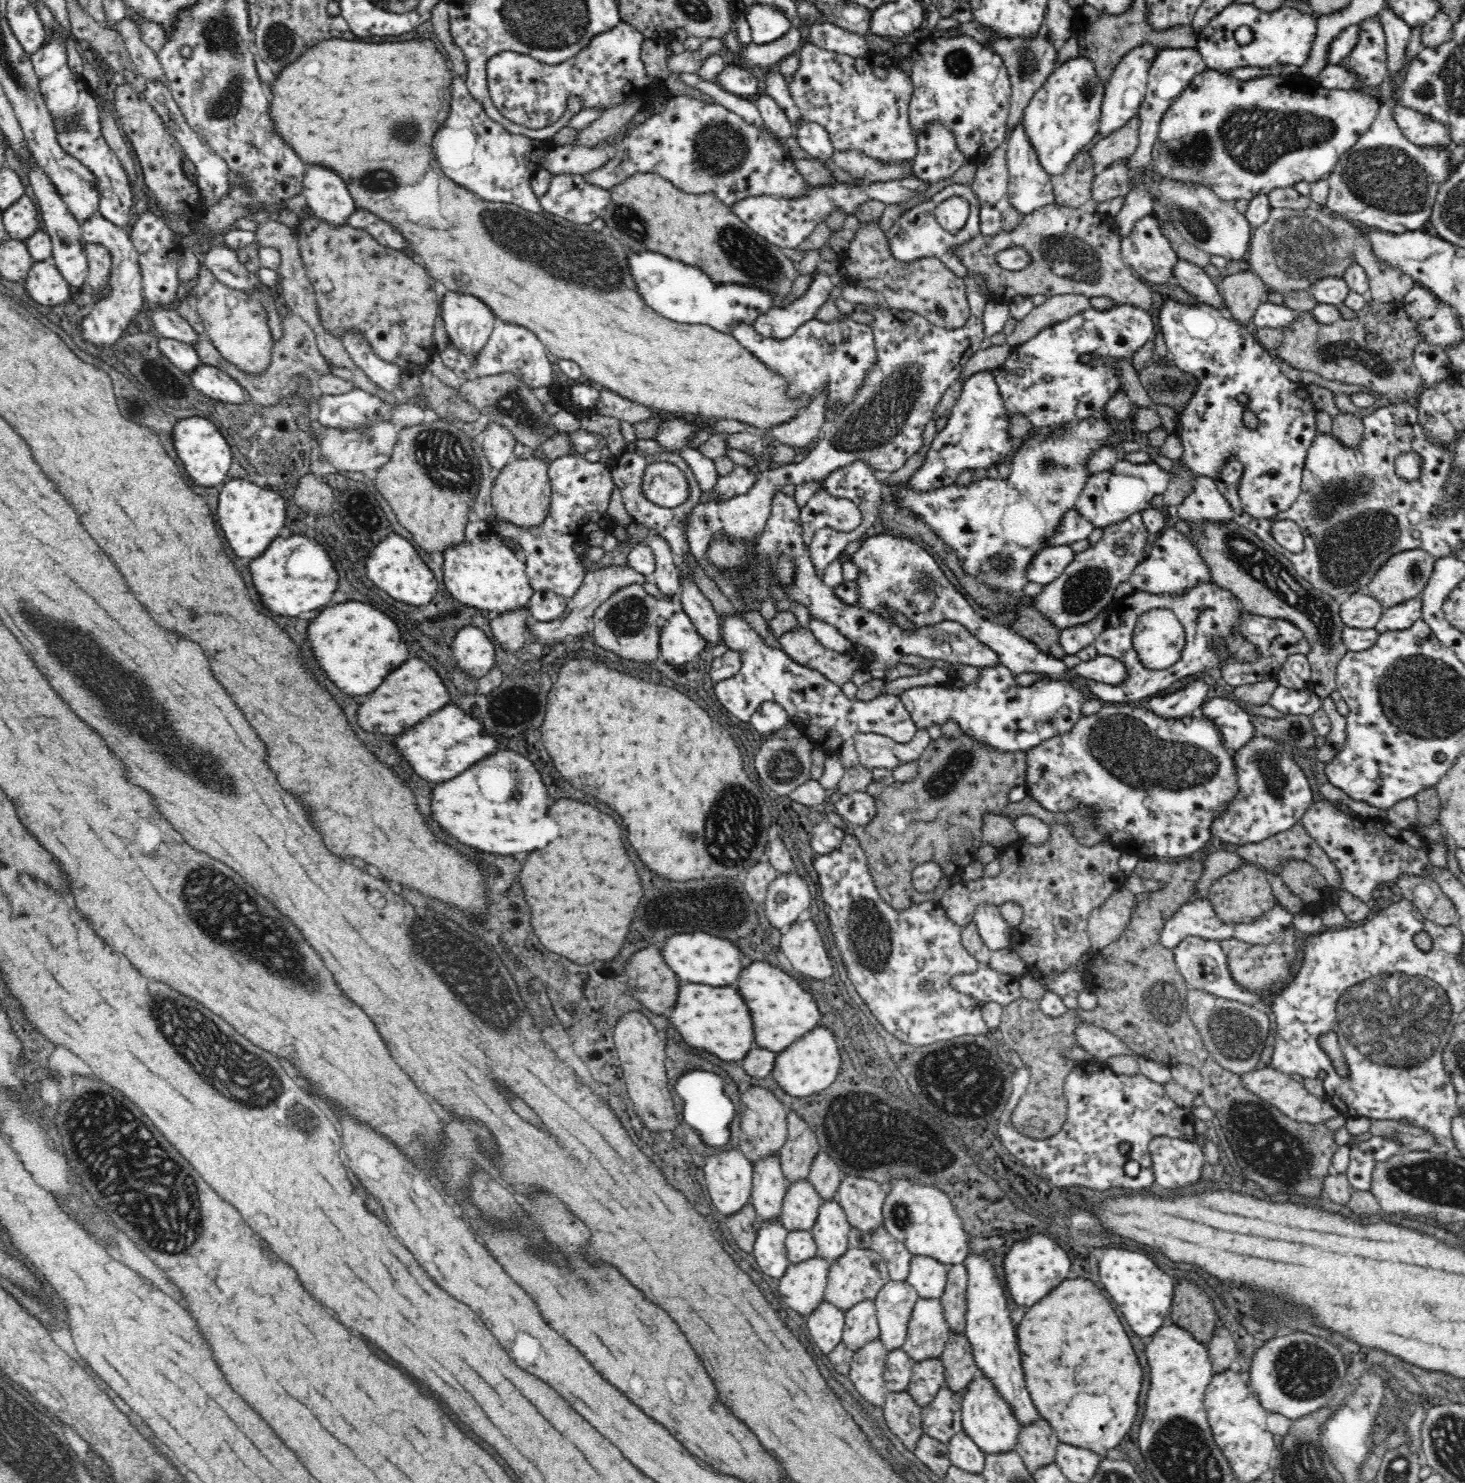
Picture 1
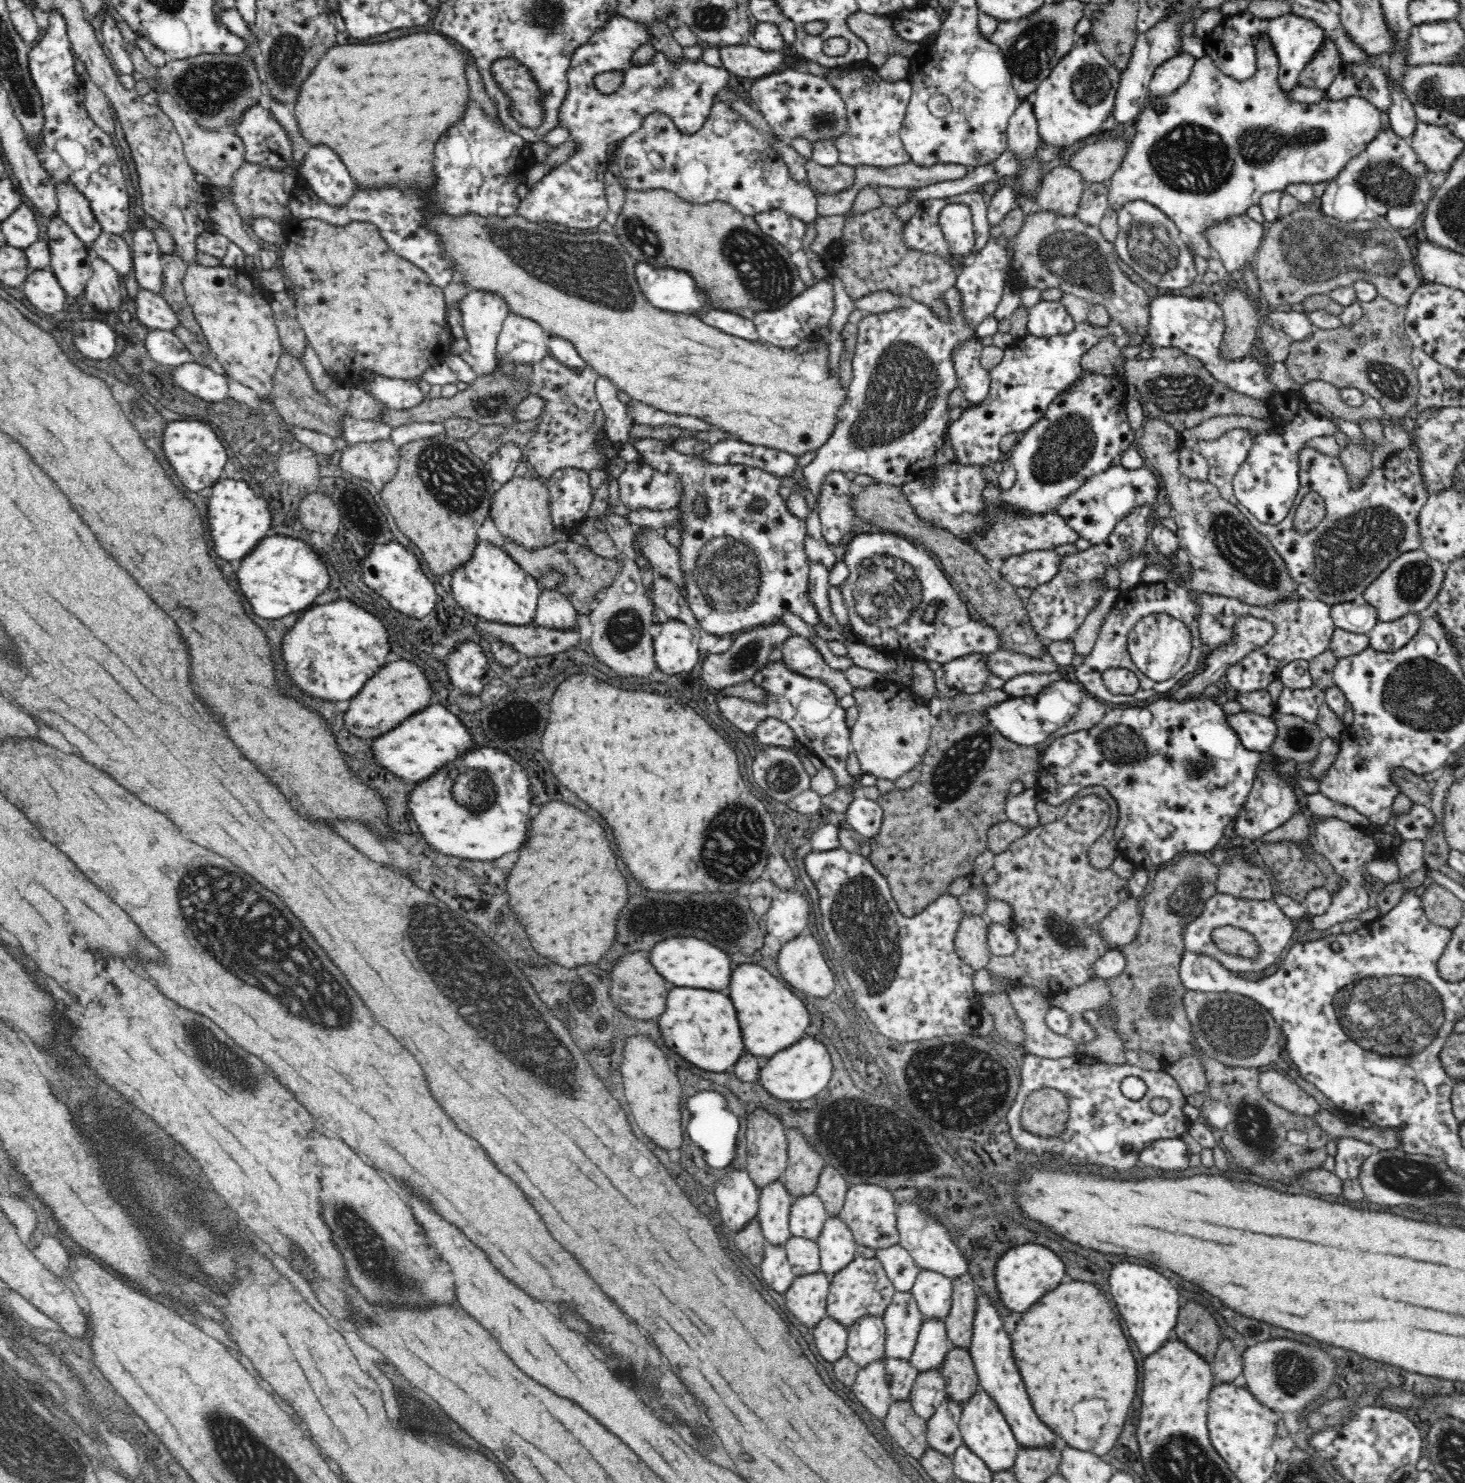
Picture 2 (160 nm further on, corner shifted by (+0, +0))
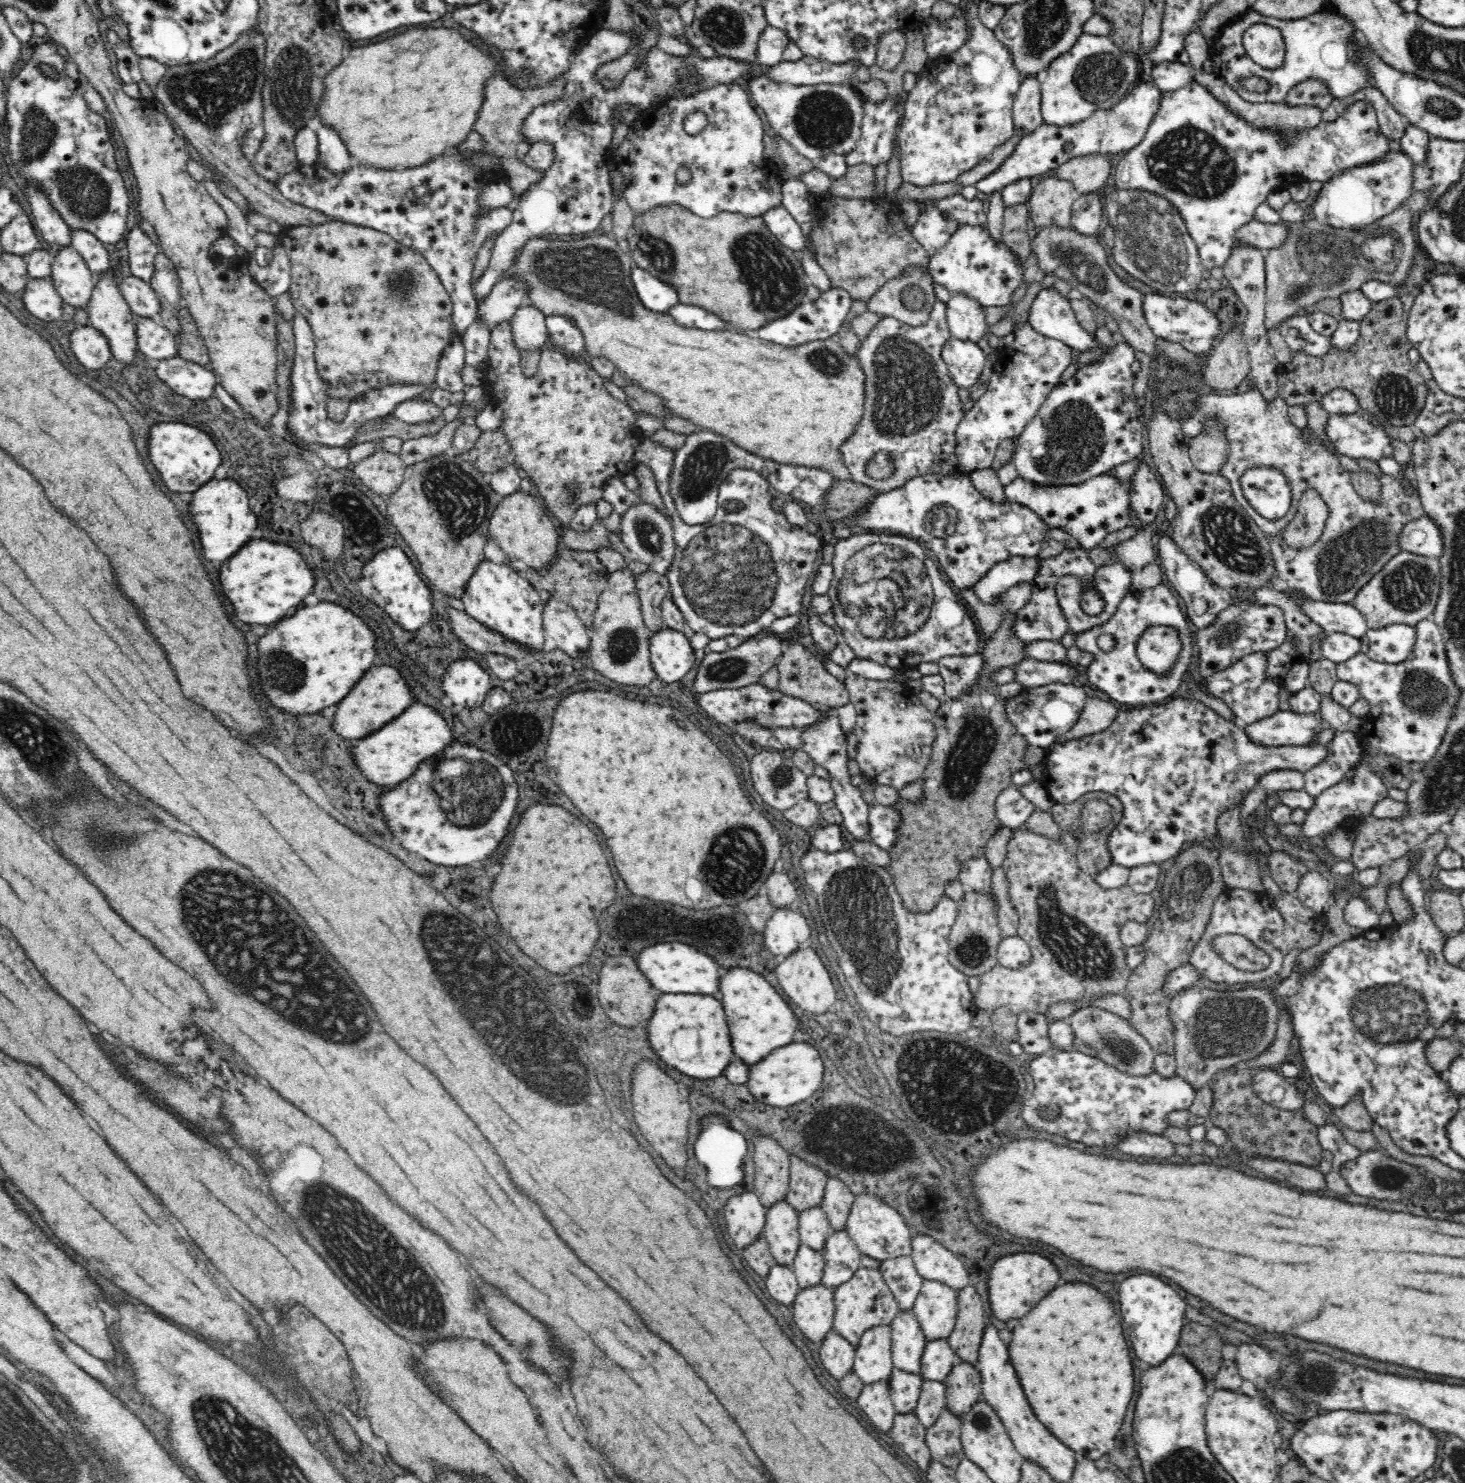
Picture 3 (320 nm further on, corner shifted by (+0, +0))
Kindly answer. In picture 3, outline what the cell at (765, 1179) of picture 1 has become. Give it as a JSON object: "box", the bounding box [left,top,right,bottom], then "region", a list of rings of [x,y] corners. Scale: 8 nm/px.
{"box":[762,1200,801,1268],"region":[[[785,1200],[767,1208],[762,1236],[767,1240],[768,1249],[778,1266],[794,1268],[794,1259],[801,1245],[798,1225],[799,1212]]]}

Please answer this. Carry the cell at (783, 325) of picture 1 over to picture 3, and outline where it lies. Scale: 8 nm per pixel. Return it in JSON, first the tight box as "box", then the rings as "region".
{"box":[758,287,854,347],"region":[[[831,287],[831,289],[821,293],[815,302],[805,301],[805,303],[792,310],[784,319],[778,318],[762,329],[758,330],[758,338],[768,340],[772,343],[796,347],[816,340],[827,340],[835,337],[840,331],[840,327],[847,321],[854,299],[848,291]]]}

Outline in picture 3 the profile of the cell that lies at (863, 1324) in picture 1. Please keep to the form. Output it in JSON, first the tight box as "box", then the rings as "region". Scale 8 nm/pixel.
{"box":[852,1325,893,1385],"region":[[[891,1325],[875,1327],[862,1336],[855,1348],[852,1371],[865,1385],[888,1382],[893,1369]]]}

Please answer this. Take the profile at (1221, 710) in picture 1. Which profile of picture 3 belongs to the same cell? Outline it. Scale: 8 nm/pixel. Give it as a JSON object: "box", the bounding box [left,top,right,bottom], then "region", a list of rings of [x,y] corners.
{"box":[1242,710,1329,747],"region":[[[1280,710],[1275,715],[1242,727],[1253,743],[1279,747],[1306,746],[1329,724],[1319,710],[1310,714]]]}

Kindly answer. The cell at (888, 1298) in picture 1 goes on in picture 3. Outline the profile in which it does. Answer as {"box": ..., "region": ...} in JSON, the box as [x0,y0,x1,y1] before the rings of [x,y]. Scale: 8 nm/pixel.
{"box":[891,1311,926,1374],"region":[[[913,1311],[898,1313],[891,1322],[893,1368],[906,1373],[921,1374],[921,1360],[926,1339]]]}

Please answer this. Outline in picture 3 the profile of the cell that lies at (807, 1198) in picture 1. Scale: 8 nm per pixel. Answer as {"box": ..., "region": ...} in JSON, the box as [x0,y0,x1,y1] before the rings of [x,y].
{"box":[798,1207,833,1252],"region":[[[821,1207],[799,1212],[798,1232],[801,1244],[818,1252],[822,1252],[828,1237],[833,1233],[828,1217]]]}

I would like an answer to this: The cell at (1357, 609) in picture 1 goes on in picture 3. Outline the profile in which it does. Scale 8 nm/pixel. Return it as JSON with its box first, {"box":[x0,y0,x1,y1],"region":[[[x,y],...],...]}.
{"box":[1265,575,1368,639],"region":[[[1274,575],[1270,578],[1268,586],[1265,587],[1269,590],[1275,590],[1275,592],[1283,592],[1285,596],[1293,596],[1296,607],[1312,622],[1318,623],[1318,626],[1322,628],[1326,635],[1344,633],[1361,639],[1366,634],[1368,630],[1366,619],[1351,602],[1322,602],[1309,598],[1308,595],[1304,595],[1296,589],[1290,589],[1290,587],[1284,588],[1284,590],[1276,590],[1278,579],[1279,577]]]}

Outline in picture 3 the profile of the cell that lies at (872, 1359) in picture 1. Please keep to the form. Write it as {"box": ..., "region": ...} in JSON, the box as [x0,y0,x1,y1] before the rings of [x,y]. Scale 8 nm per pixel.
{"box":[857,1381,897,1434],"region":[[[880,1381],[864,1385],[857,1398],[857,1403],[876,1428],[889,1434],[897,1413],[887,1382]]]}

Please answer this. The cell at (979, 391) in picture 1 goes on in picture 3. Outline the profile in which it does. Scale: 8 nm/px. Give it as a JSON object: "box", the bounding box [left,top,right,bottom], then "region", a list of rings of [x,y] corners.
{"box":[941,339,984,390],"region":[[[950,339],[941,351],[941,358],[959,388],[970,390],[984,369],[983,351],[972,342]]]}

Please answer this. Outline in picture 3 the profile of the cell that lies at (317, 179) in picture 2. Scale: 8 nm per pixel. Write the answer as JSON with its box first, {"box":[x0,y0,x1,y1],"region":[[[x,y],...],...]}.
{"box":[318,126,350,174],"region":[[[322,126],[318,130],[319,153],[322,165],[335,174],[346,172],[350,168],[350,152],[340,142],[338,132],[330,126]]]}

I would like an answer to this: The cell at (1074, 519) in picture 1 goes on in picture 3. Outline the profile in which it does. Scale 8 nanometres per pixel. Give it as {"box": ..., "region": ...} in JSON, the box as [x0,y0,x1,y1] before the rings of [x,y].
{"box":[841,473,1049,589],"region":[[[966,473],[915,476],[907,480],[902,488],[872,496],[868,504],[862,506],[860,512],[856,512],[852,518],[844,518],[841,521],[853,526],[856,531],[896,530],[906,536],[910,534],[914,540],[924,545],[931,555],[934,554],[938,558],[941,569],[959,589],[973,588],[992,566],[1013,556],[1036,557],[1042,542],[1047,538],[1044,532],[1049,527],[1032,509],[1022,504],[1012,501],[998,504],[984,498]]]}

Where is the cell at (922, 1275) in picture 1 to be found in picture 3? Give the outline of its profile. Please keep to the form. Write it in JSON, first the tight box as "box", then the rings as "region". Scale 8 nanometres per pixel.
{"box":[912,1280,958,1342],"region":[[[923,1280],[912,1311],[926,1342],[946,1341],[956,1328],[958,1293],[936,1280]]]}

